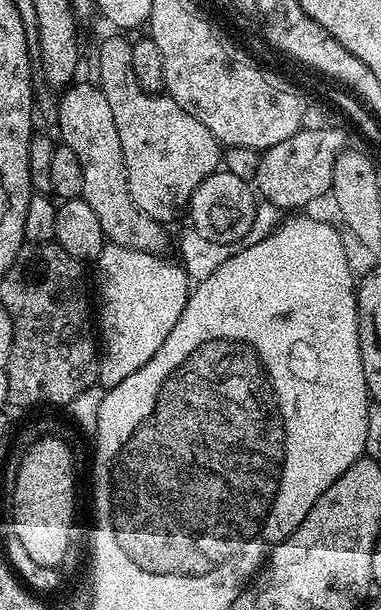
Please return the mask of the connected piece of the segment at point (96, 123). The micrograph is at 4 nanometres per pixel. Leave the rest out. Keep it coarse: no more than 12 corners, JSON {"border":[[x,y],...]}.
{"border":[[70,84],[55,127],[83,166],[106,241],[164,253],[166,229],[135,206],[107,94]]}

